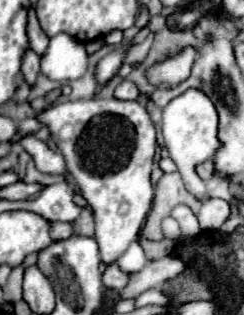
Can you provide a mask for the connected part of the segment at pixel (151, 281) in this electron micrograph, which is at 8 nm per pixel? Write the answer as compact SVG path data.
M163 257L159 261L149 261L141 271L129 273L127 285L119 291L119 299L135 299L147 289L157 289L167 279L173 279L183 271L183 261L179 257Z

